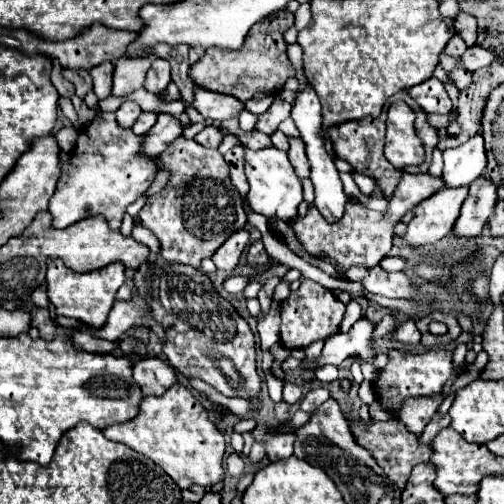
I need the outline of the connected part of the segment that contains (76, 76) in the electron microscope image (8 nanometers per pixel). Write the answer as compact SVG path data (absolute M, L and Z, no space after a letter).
M62 71L62 75L74 83L76 87L76 95L80 99L84 99L84 95L92 89L92 77L88 71Z

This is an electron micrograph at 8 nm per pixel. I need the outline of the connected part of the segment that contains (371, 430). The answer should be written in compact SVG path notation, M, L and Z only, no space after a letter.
M392 419L392 421L370 421L370 423L364 423L364 421L348 421L350 425L350 431L354 435L354 439L366 447L376 459L378 459L378 465L386 471L388 479L398 485L398 489L404 489L406 483L408 483L408 477L410 477L410 471L414 465L418 463L428 463L430 461L430 455L432 455L432 445L422 445L418 441L418 435L408 431L406 425L398 419Z

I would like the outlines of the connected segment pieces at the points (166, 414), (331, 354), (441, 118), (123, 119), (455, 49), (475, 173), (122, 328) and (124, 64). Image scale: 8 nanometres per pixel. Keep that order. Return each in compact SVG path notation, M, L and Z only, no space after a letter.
M180 383L170 387L162 397L146 397L140 405L140 413L130 423L106 427L104 435L110 441L124 443L136 453L152 459L176 481L180 489L190 489L192 485L208 489L214 483L224 481L226 441L208 419L206 409Z
M360 319L354 323L354 327L348 333L338 333L338 335L332 335L332 339L326 339L322 355L318 359L310 359L302 369L302 375L300 375L302 381L306 383L314 381L316 369L324 365L338 367L348 357L360 357L370 361L374 357L372 333L374 333L374 323L368 319Z
M454 107L448 115L428 115L428 123L430 123L432 127L436 127L436 129L442 129L442 127L446 127L456 115L458 115L458 111L456 111L456 107Z
M124 101L122 107L116 111L116 119L118 119L120 127L132 127L140 113L142 113L142 109L140 109L138 103L134 103L134 101Z
M454 35L454 37L450 39L450 43L446 45L444 53L446 53L446 55L452 55L452 57L460 57L460 55L464 55L466 49L468 49L468 47L466 47L466 43L460 39L460 35Z
M480 133L470 137L456 149L446 149L444 153L444 173L442 179L448 187L466 187L478 179L486 169L486 149Z
M136 293L132 295L132 301L116 301L104 327L100 327L94 337L98 339L106 339L106 341L116 341L120 339L130 327L134 327L134 321L136 317L146 317L146 319L152 319L150 311L146 309L146 303L144 299L140 299Z
M122 57L114 69L112 95L124 97L124 95L134 93L136 89L142 89L144 79L146 79L146 71L150 69L150 63L152 63L150 57L142 57L142 59Z

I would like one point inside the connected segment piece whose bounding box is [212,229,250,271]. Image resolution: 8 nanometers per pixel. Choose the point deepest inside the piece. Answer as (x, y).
(227, 258)

